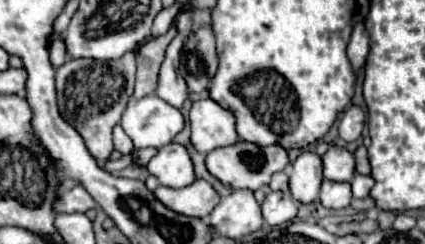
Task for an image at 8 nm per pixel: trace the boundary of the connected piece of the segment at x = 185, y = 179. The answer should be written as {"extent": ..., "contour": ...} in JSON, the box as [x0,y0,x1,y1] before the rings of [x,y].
{"extent":[146,144,196,188],"contour":[[[166,144],[160,148],[146,168],[162,186],[168,188],[184,188],[196,180],[192,160],[186,148],[180,144]]]}

